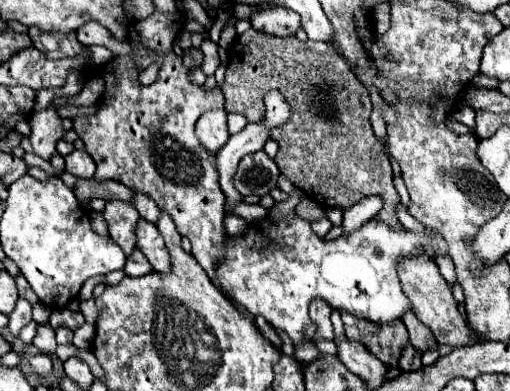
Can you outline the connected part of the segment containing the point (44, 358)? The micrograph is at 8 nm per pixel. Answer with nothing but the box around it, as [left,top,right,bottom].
[30,355,52,375]

